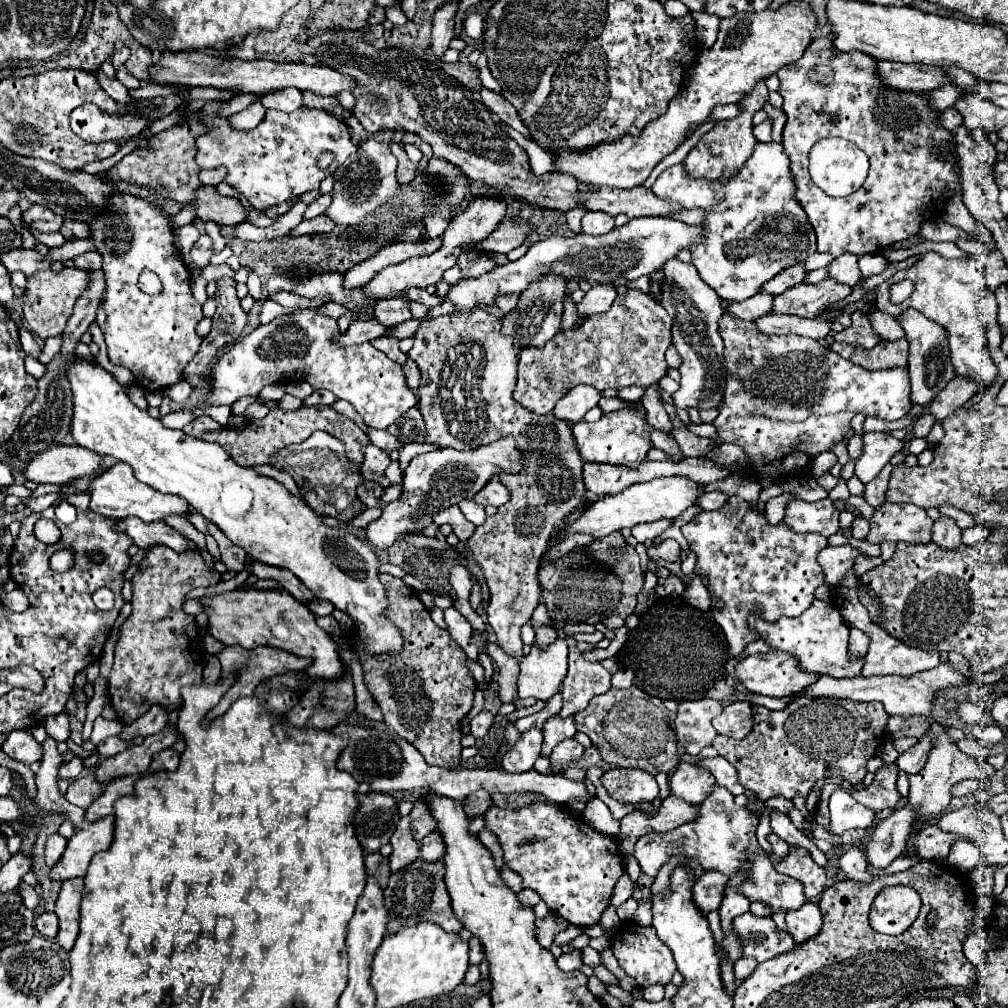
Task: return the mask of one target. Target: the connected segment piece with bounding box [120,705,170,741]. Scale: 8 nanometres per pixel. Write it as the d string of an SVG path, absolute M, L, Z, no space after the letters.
M154 705L150 707L144 715L140 715L134 723L126 725L124 731L120 733L122 739L130 741L132 737L140 735L140 737L148 737L148 735L154 735L158 731L162 731L166 725L168 725L168 711L162 707L162 705Z

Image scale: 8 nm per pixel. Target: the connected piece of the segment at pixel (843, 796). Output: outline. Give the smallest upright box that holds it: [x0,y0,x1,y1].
[830,789,874,835]

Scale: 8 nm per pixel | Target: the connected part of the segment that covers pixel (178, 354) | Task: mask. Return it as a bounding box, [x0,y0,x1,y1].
[90,195,202,391]

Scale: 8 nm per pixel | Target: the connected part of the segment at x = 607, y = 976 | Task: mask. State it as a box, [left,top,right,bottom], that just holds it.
[594,965,620,985]

